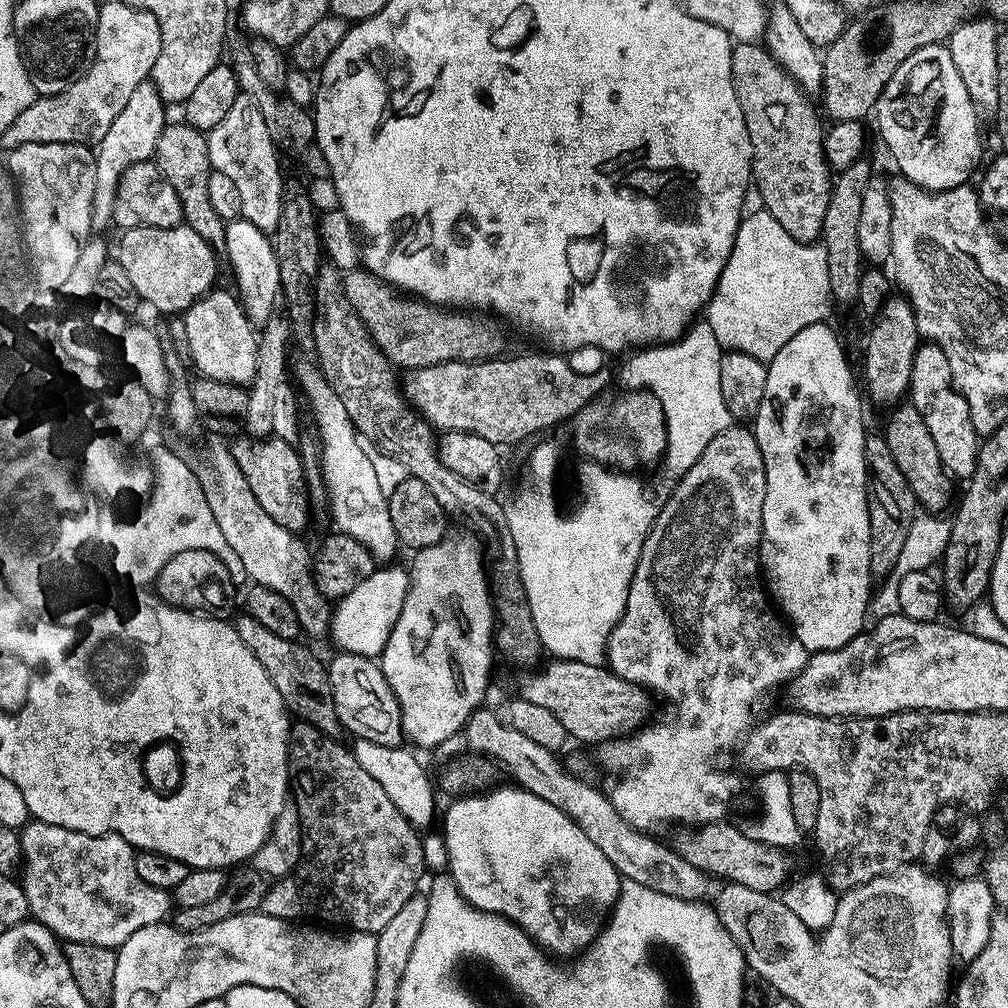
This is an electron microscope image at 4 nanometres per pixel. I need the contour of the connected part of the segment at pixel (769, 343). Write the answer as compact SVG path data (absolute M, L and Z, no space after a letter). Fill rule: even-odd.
M750 212L740 221L730 258L712 291L712 299L706 305L706 322L710 330L714 330L714 338L718 338L721 349L745 352L750 354L750 358L771 362L778 350L798 334L798 330L827 321L828 307L833 307L834 301L823 243L795 240L768 212Z

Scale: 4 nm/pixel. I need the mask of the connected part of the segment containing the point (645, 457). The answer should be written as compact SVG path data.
M628 390L625 396L616 396L613 400L596 398L576 413L576 448L589 461L603 464L617 470L640 470L659 465L664 459L664 451L668 445L668 427L664 421L664 411L659 398L647 390Z

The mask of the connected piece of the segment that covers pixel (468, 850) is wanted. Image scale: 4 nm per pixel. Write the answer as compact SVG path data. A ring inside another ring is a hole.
M519 786L500 787L493 787L483 794L453 799L445 812L443 809L447 871L467 904L513 920L553 957L575 957L596 939L604 927L620 893L622 877L615 866L592 847L576 825L549 802L537 799Z

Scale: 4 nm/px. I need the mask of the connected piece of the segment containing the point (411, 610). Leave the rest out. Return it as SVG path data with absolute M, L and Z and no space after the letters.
M445 535L434 546L426 546L413 555L416 557L410 565L408 593L401 614L378 660L390 690L396 695L404 735L413 740L411 743L417 749L436 748L456 731L459 733L472 712L485 703L488 679L492 676L496 616L489 592L486 552L475 535L452 535Z

